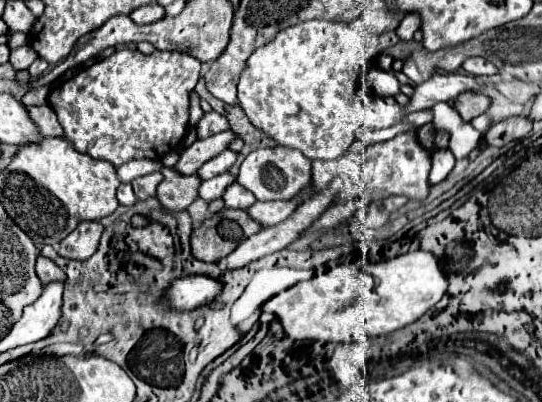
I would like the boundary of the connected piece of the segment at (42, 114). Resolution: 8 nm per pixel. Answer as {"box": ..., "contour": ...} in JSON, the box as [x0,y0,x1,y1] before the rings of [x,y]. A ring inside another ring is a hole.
{"box":[28,104,64,138],"contour":[[[48,104],[32,106],[32,108],[28,108],[28,112],[30,112],[32,120],[38,124],[42,136],[60,136],[60,138],[64,138],[64,130],[58,124],[58,118],[56,118],[54,110]]]}

